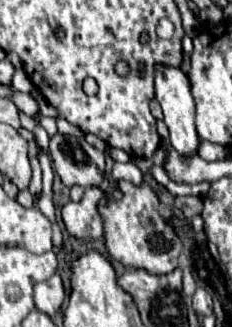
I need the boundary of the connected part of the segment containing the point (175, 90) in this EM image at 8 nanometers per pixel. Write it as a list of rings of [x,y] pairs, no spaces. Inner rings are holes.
[[[157,66],[155,96],[157,96],[157,100],[159,100],[161,108],[163,108],[163,114],[165,114],[165,124],[169,128],[171,146],[183,156],[197,154],[199,136],[197,136],[197,130],[195,130],[195,102],[193,102],[193,96],[191,96],[191,86],[189,86],[187,76],[179,68]]]

